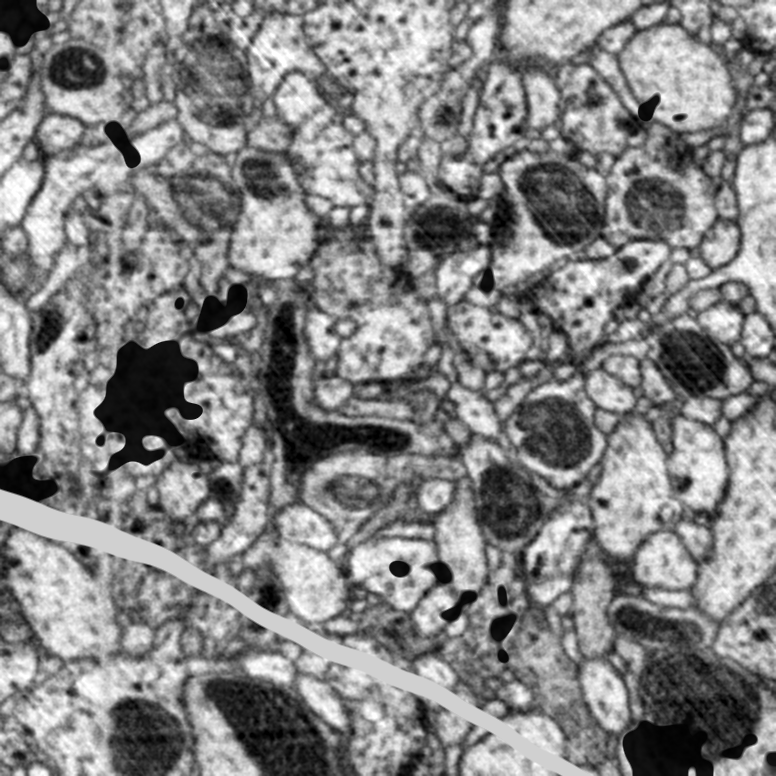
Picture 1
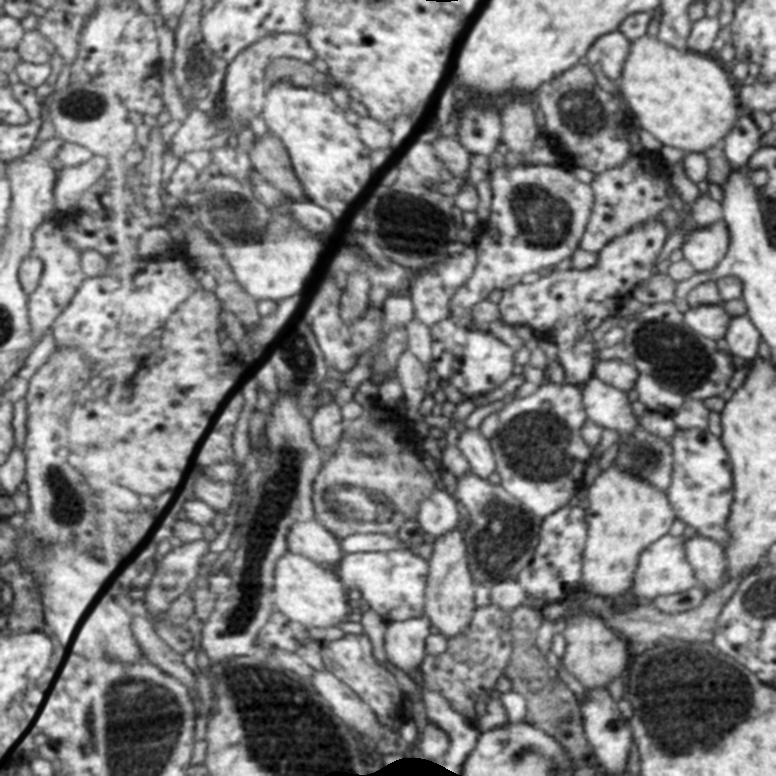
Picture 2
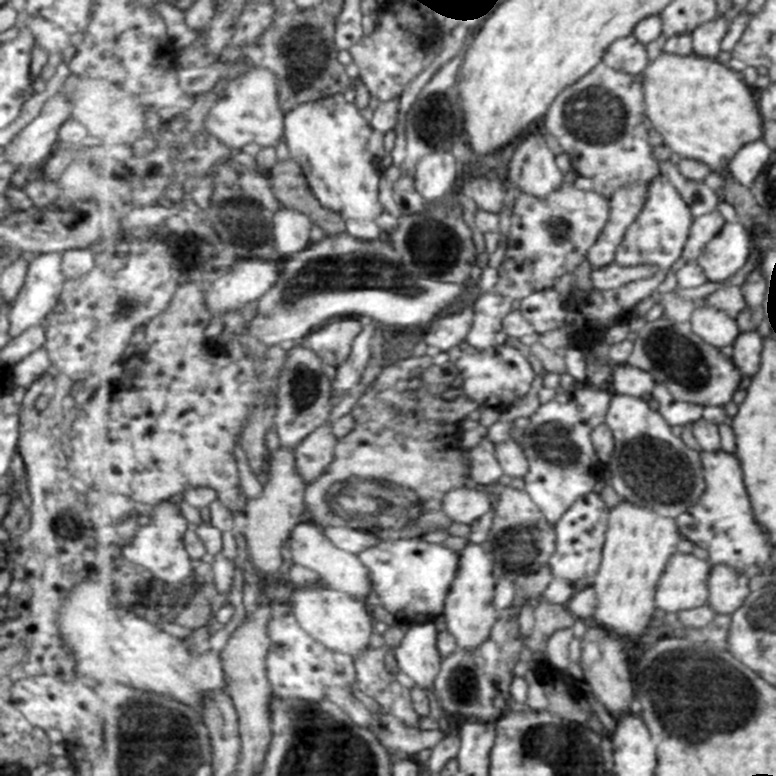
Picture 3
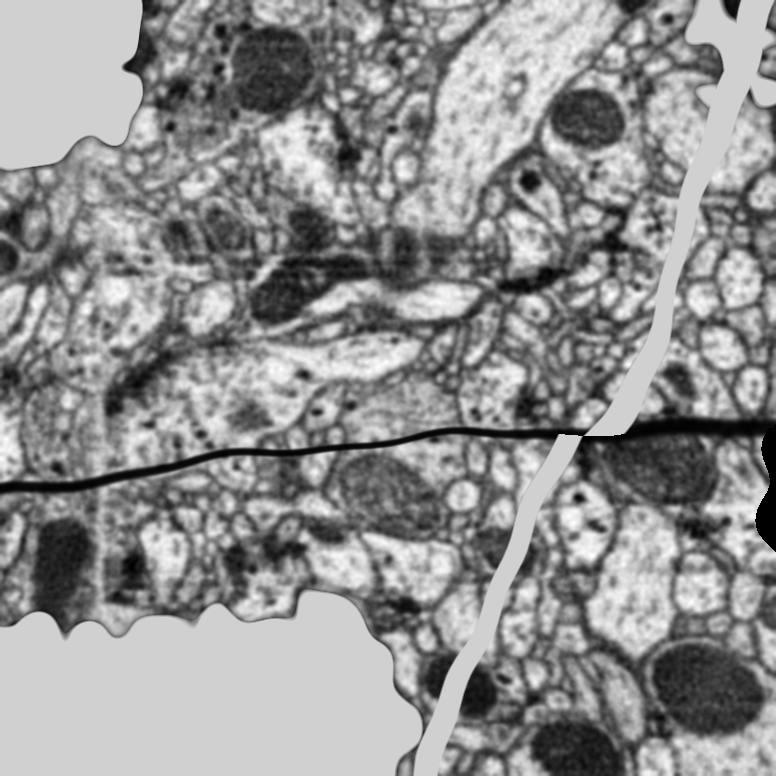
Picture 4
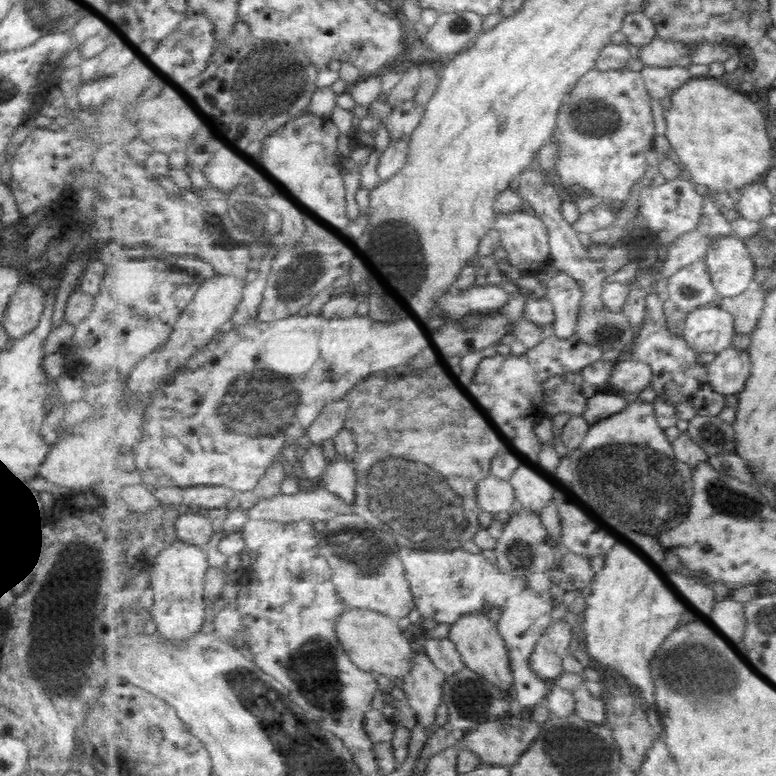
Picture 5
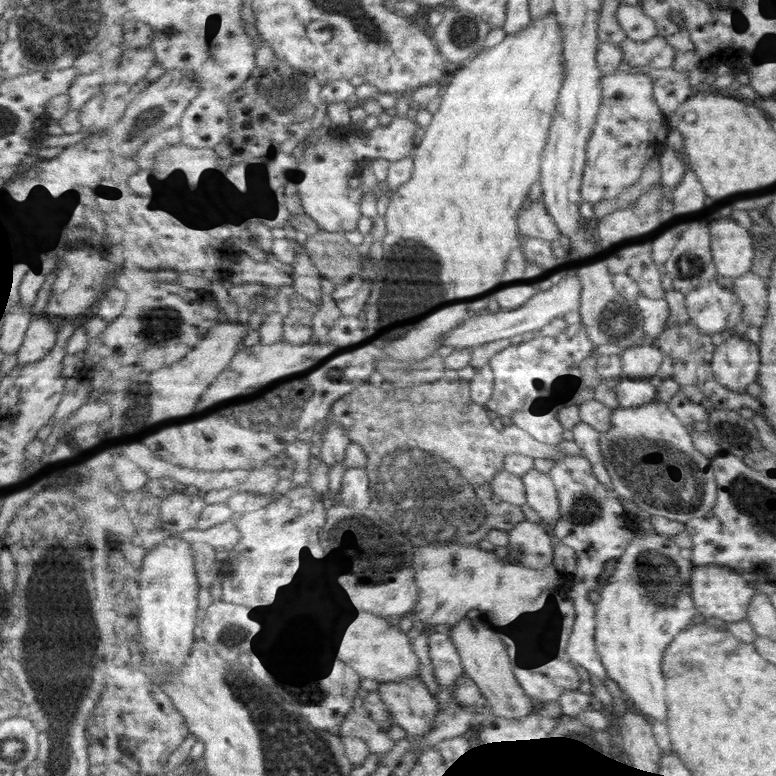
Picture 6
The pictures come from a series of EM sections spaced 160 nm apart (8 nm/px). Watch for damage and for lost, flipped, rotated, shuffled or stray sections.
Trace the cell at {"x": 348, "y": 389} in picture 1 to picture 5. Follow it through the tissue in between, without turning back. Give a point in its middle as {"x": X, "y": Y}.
{"x": 341, "y": 479}

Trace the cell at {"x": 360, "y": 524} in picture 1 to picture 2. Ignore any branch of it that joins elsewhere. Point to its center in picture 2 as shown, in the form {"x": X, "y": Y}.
{"x": 355, "y": 495}

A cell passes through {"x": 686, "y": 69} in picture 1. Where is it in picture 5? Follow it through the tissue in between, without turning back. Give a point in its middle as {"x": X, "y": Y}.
{"x": 723, "y": 141}

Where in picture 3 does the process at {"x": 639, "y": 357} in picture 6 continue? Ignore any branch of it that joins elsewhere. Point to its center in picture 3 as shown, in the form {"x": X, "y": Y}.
{"x": 635, "y": 381}

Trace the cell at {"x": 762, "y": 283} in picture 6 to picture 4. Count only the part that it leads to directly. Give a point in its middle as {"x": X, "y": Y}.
{"x": 751, "y": 323}

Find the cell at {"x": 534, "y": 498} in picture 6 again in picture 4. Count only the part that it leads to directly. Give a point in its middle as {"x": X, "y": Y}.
{"x": 504, "y": 475}

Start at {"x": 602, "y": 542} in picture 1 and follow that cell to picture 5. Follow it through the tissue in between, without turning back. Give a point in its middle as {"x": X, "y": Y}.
{"x": 634, "y": 604}

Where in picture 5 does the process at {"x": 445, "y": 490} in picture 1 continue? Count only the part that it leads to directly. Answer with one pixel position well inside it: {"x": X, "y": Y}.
{"x": 495, "y": 495}

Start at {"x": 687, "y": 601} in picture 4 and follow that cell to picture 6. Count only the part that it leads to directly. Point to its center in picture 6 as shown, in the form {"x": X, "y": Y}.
{"x": 721, "y": 593}

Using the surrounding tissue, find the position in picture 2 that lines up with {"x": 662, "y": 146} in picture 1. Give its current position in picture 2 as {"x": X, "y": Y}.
{"x": 646, "y": 151}

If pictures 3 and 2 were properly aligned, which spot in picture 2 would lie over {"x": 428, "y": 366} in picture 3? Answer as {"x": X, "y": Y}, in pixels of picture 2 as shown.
{"x": 413, "y": 356}

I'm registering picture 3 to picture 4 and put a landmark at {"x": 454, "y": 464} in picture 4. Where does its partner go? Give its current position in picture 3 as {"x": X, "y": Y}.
{"x": 470, "y": 473}

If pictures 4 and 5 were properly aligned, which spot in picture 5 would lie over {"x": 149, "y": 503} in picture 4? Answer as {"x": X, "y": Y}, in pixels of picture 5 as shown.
{"x": 162, "y": 516}

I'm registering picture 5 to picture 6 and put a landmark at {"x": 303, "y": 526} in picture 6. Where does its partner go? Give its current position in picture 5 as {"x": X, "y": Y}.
{"x": 306, "y": 533}

